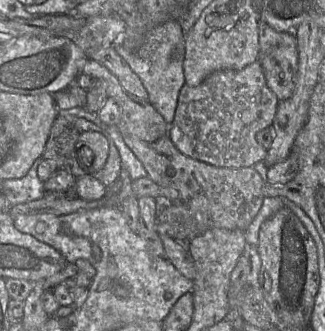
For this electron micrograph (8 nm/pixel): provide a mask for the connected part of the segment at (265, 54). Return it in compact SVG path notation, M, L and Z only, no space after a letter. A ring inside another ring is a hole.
M260 22L260 57L268 87L279 101L292 96L296 86L299 53L294 32L278 32Z

